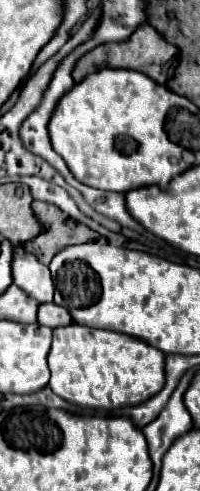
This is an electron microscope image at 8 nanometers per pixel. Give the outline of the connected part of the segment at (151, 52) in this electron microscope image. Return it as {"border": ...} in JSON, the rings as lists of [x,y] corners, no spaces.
{"border":[[[141,25],[129,41],[123,41],[123,43],[107,43],[107,45],[99,45],[97,49],[89,51],[85,57],[81,57],[73,69],[73,79],[79,83],[83,81],[89,73],[95,73],[99,69],[133,69],[133,71],[139,71],[139,73],[145,73],[149,75],[153,81],[157,81],[159,85],[165,85],[173,73],[175,73],[175,67],[177,67],[177,55],[179,55],[179,49],[171,43],[167,43],[151,25]]]}

